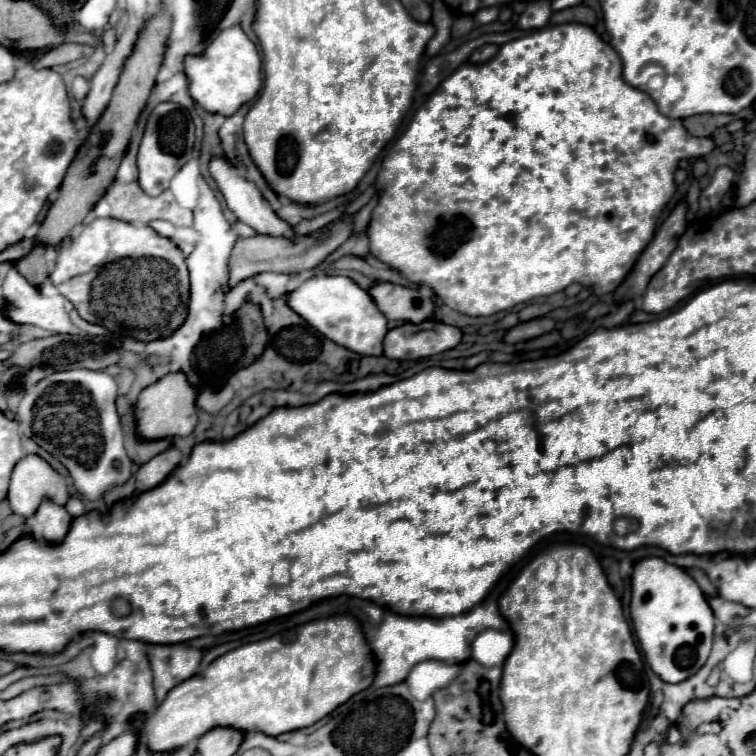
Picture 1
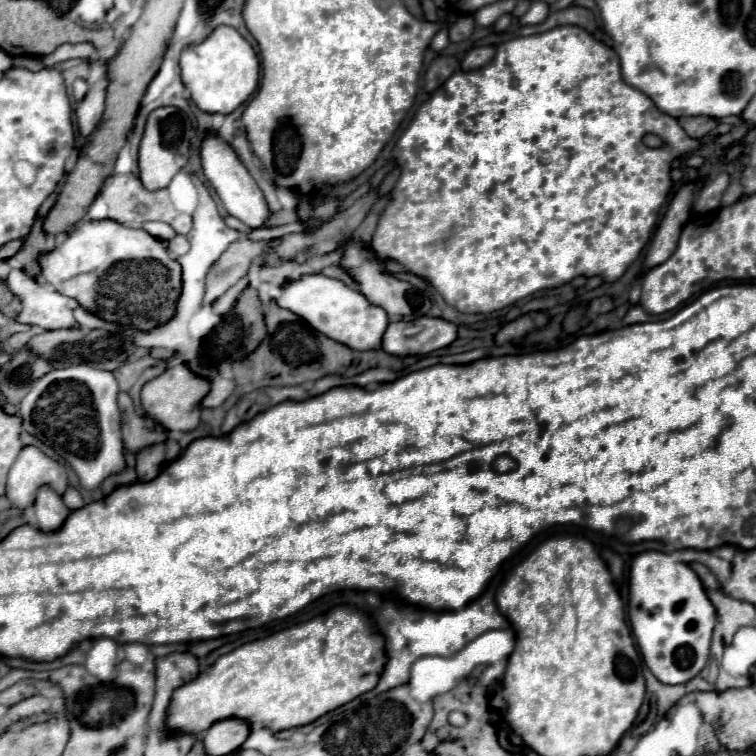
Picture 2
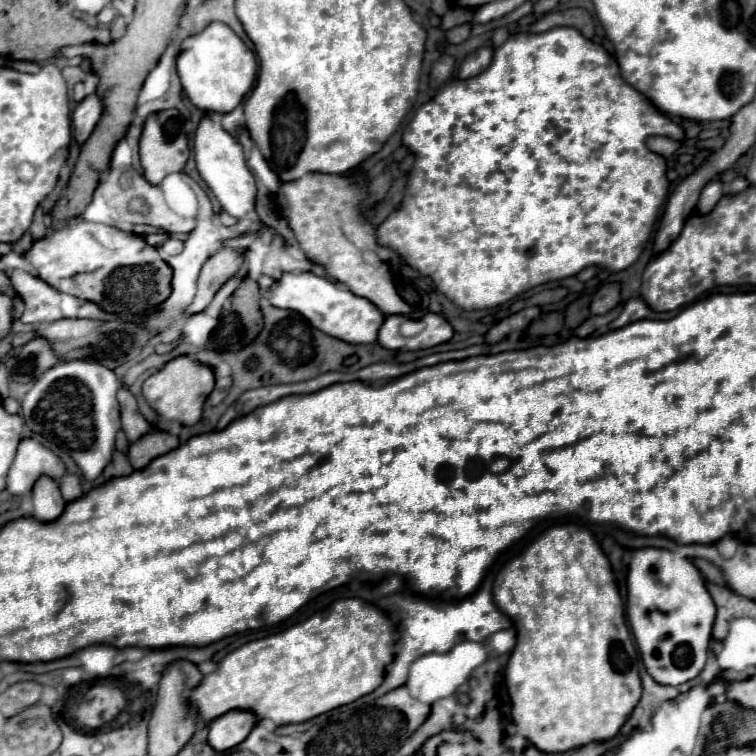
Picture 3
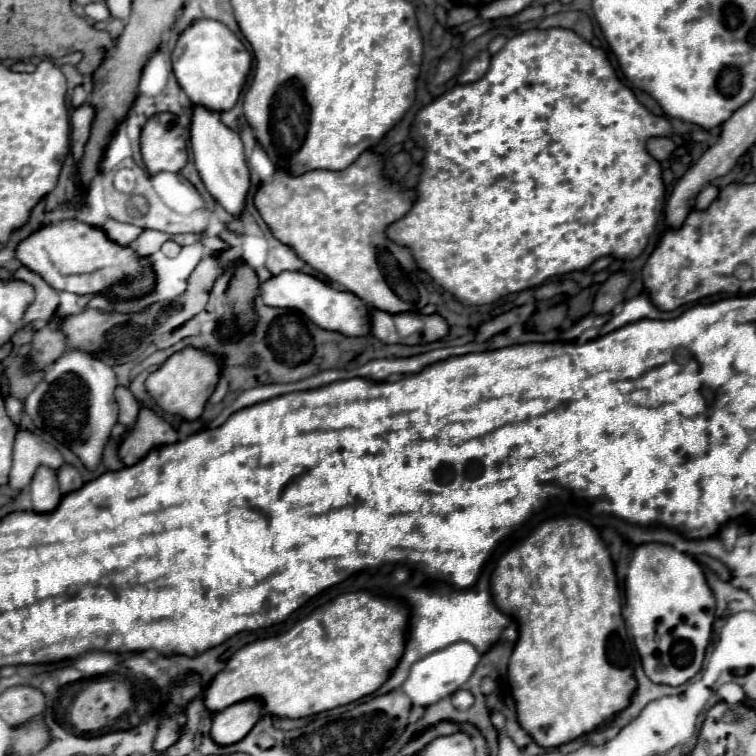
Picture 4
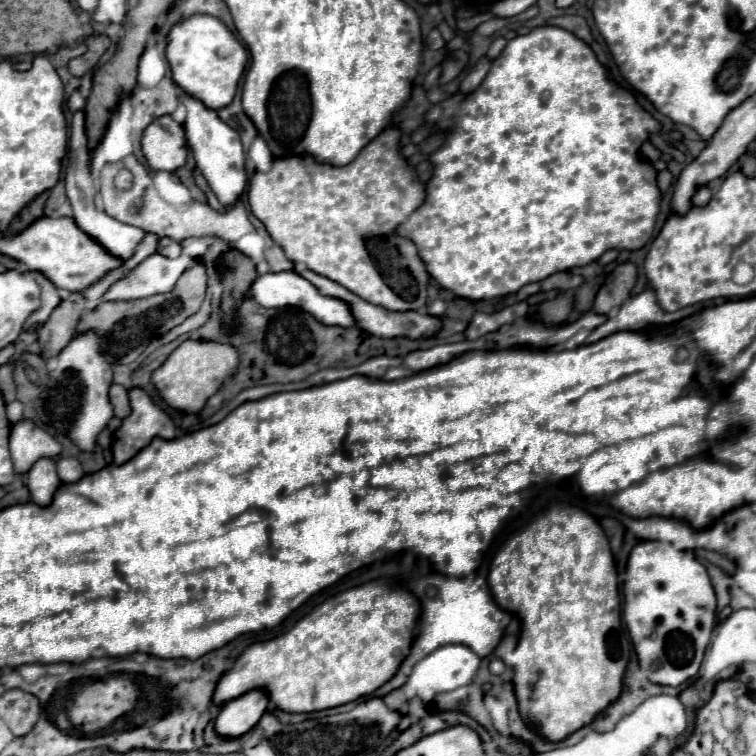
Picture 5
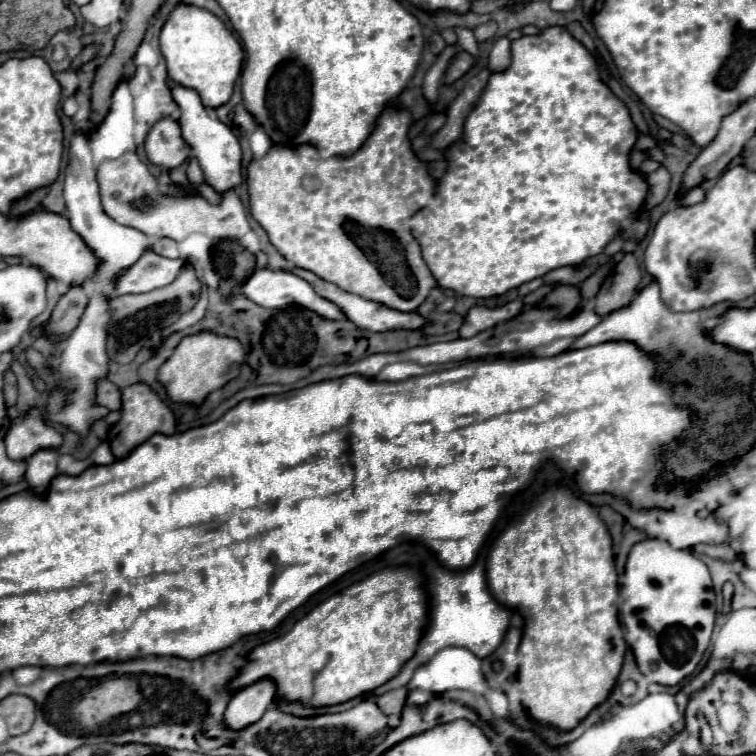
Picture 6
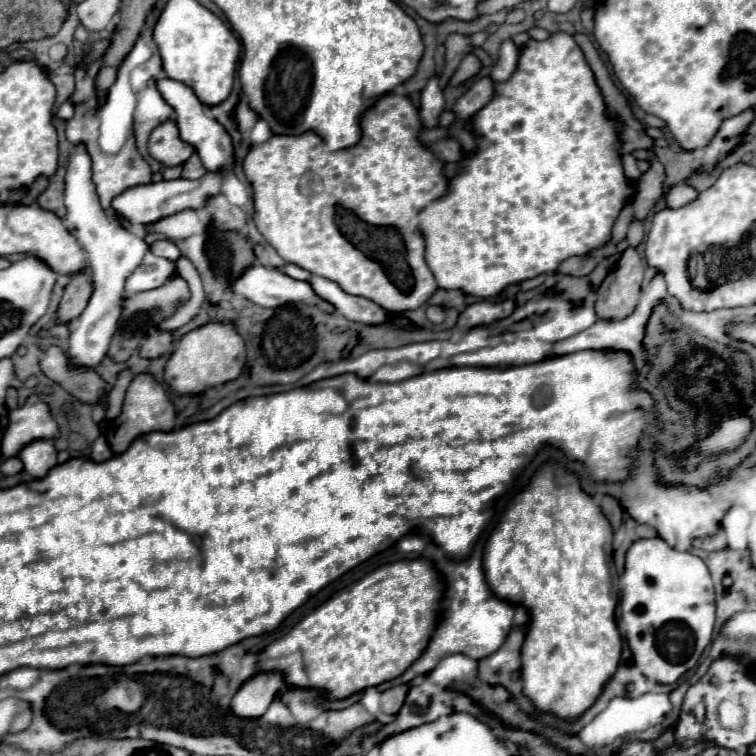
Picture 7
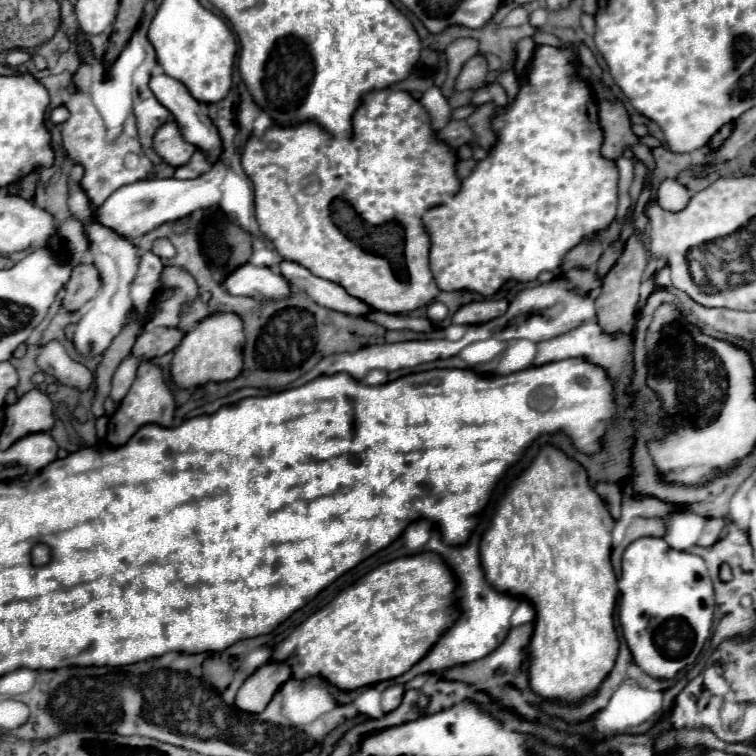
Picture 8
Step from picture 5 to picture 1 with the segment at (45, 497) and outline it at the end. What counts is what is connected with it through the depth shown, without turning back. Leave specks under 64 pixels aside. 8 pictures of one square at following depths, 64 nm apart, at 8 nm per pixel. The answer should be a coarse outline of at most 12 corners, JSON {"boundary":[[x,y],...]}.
{"boundary":[[42,502],[36,520],[48,544],[60,544],[72,524],[66,508]]}

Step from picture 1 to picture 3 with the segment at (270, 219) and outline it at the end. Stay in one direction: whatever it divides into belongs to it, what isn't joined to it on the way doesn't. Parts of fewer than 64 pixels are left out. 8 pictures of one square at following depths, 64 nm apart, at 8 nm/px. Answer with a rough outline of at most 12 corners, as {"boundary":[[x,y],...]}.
{"boundary":[[210,116],[194,138],[196,166],[222,208],[244,218],[256,180],[242,146]]}

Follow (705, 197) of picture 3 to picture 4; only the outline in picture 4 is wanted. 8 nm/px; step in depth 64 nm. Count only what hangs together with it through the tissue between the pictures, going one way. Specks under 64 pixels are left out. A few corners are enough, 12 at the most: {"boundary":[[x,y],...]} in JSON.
{"boundary":[[708,184],[696,200],[698,210],[706,210],[716,198],[718,188]]}

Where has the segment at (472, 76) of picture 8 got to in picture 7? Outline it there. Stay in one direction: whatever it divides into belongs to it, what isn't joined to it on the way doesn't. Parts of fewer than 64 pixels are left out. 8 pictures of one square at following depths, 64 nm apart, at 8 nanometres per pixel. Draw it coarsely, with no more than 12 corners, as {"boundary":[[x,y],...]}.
{"boundary":[[466,54],[450,78],[458,86],[480,70],[480,60]]}

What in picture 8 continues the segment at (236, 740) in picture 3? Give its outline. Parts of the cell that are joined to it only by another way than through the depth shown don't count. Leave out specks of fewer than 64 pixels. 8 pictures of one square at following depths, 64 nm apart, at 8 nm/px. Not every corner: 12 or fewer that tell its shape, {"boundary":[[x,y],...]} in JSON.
{"boundary":[[268,662],[238,690],[236,706],[260,714],[290,680],[290,666]]}

